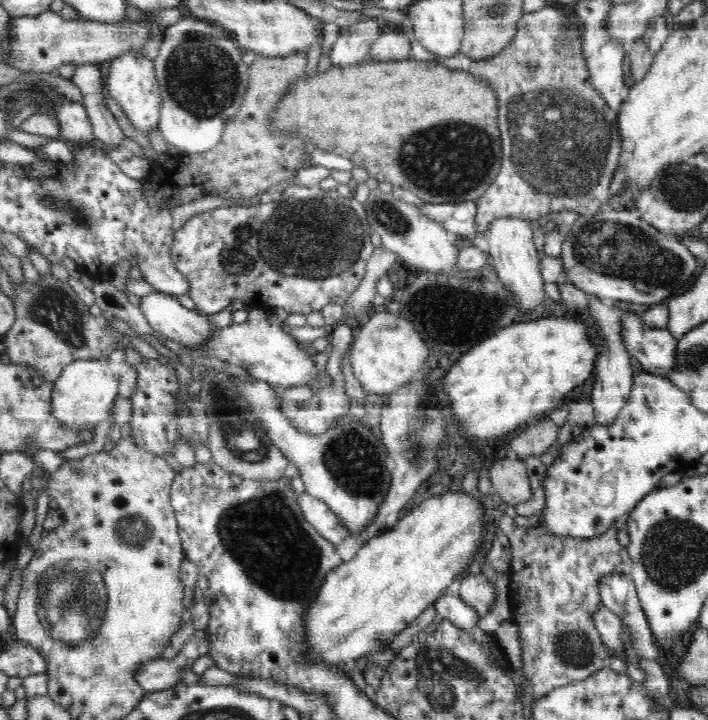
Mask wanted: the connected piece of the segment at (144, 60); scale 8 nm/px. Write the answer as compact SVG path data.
M127 53L112 61L105 84L106 95L111 96L112 98L114 98L114 100L116 100L116 102L118 102L118 104L120 104L126 116L132 123L132 126L136 130L144 133L147 138L147 132L150 129L155 129L159 126L159 112L162 104L159 84L157 83L154 71L155 67L152 60L149 60L147 57Z

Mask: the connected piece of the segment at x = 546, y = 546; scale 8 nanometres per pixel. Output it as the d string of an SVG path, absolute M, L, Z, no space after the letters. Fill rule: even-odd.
M504 514L500 517L499 527L502 534L508 537L512 550L509 568L509 594L511 617L519 628L523 675L532 685L535 700L553 692L556 688L580 683L584 678L592 676L608 668L612 657L604 649L603 640L595 627L593 616L598 610L599 582L610 573L620 573L622 562L632 562L627 548L618 542L618 530L610 528L592 539L576 539L574 537L553 536L546 529L539 527L518 527L514 519Z

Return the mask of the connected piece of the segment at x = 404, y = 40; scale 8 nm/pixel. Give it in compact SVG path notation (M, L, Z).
M402 31L382 33L370 47L367 60L388 62L388 60L407 60L412 57L410 39Z

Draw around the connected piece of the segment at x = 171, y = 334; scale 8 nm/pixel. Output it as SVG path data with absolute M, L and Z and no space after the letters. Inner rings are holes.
M155 291L137 300L140 301L139 308L150 326L156 332L160 332L161 335L174 340L181 346L188 346L189 348L202 346L218 330L218 326L210 323L208 314L198 313L189 303L170 294Z

